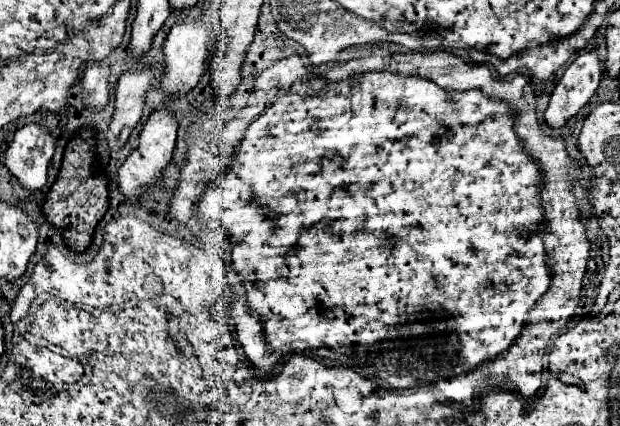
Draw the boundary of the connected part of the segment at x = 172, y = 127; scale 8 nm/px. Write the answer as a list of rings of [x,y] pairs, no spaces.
[[[163,107],[163,109],[157,109],[149,115],[149,119],[145,121],[143,125],[143,131],[139,135],[139,145],[137,149],[127,157],[127,161],[121,165],[119,169],[119,189],[121,193],[125,195],[127,201],[135,201],[139,199],[151,183],[157,181],[157,177],[161,175],[163,167],[171,161],[171,153],[173,153],[173,147],[175,147],[175,137],[177,137],[177,127],[179,127],[179,121],[177,121],[177,115]]]

